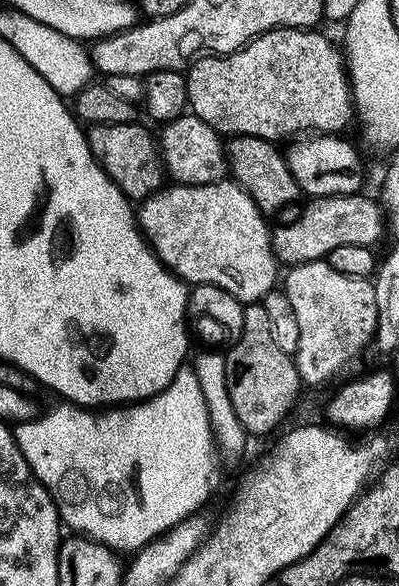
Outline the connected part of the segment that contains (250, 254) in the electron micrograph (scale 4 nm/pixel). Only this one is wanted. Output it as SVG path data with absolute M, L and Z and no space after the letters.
M230 178L212 184L164 186L137 208L142 235L165 267L188 285L221 286L245 306L272 292L281 272L271 248L272 229L267 228L267 220L250 194Z

